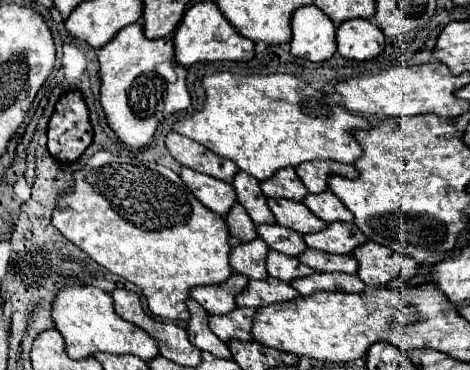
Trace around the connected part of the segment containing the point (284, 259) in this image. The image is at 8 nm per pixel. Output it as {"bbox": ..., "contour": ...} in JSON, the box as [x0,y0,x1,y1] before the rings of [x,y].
{"bbox":[267,250,315,282],"contour":[[[271,250],[267,254],[267,272],[269,272],[269,276],[273,276],[277,280],[283,280],[283,282],[291,282],[295,278],[315,274],[313,268],[301,264],[297,258],[285,256],[285,254],[275,252],[275,250]]]}

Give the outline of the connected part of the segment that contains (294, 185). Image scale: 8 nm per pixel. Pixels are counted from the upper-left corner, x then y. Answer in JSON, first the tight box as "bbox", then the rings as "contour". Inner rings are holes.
{"bbox":[261,168,307,202],"contour":[[[283,168],[273,178],[261,182],[261,190],[267,198],[289,198],[295,202],[303,202],[307,196],[307,188],[299,180],[295,168]]]}

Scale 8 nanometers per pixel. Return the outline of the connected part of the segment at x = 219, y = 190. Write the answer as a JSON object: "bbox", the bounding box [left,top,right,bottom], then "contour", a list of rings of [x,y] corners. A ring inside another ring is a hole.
{"bbox":[179,166,237,216],"contour":[[[187,166],[181,168],[179,176],[183,178],[183,182],[189,186],[189,190],[215,214],[225,216],[225,212],[229,212],[229,208],[237,202],[237,194],[231,188],[231,184],[211,178],[207,174],[195,172]]]}

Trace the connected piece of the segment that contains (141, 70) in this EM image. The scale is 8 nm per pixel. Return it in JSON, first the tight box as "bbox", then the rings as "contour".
{"bbox":[99,22,189,150],"contour":[[[141,22],[125,26],[109,44],[99,50],[99,104],[109,128],[131,150],[145,150],[151,144],[161,120],[189,108],[185,68],[173,60],[173,40],[145,40]]]}

